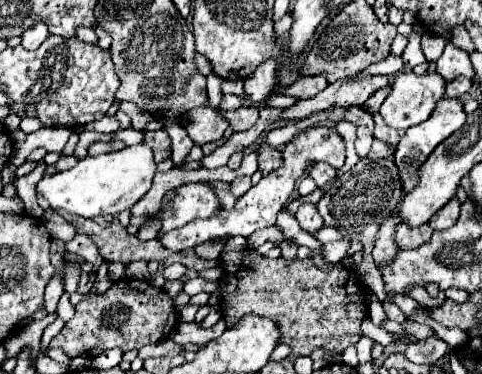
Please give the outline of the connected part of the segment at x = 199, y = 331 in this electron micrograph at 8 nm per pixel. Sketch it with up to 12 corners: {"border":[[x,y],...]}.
{"border":[[221,318],[212,328],[178,323],[170,338],[180,345],[208,344],[226,330]]}

